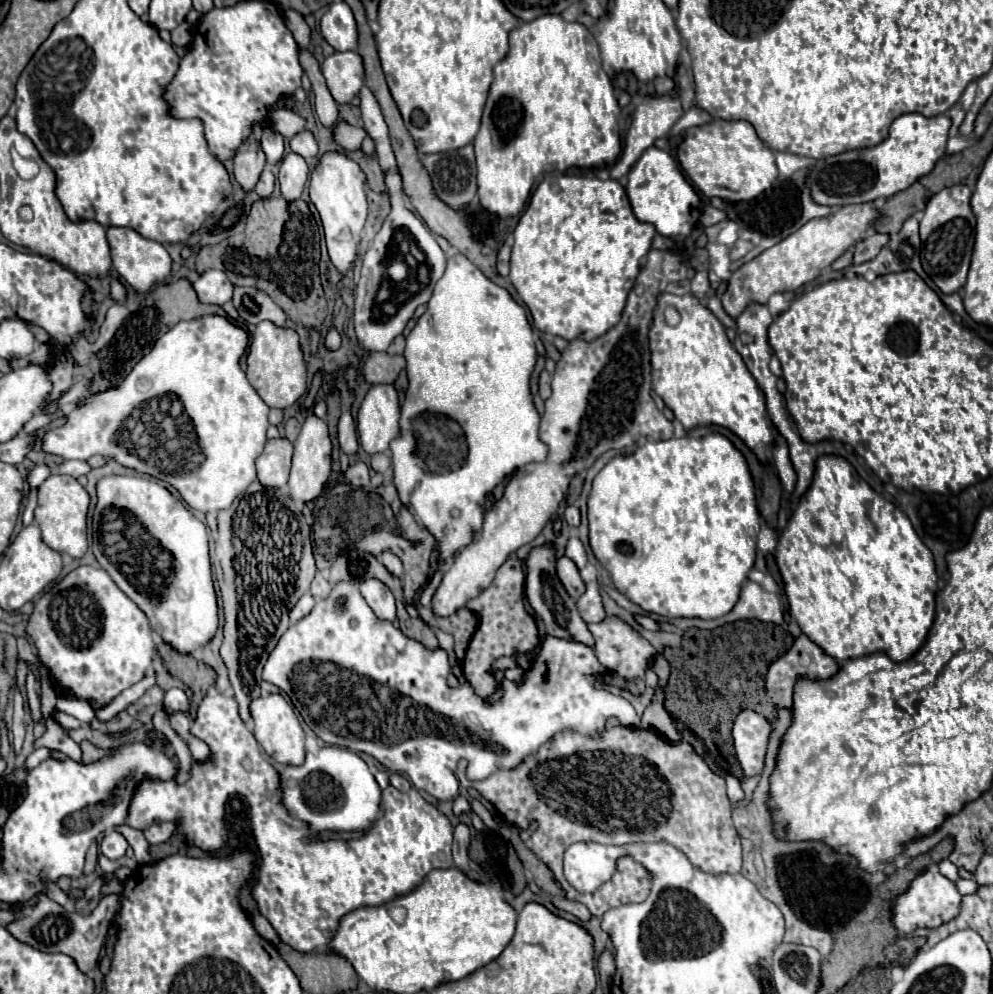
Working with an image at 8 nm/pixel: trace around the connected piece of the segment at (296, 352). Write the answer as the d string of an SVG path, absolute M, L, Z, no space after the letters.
M259 322L251 332L247 352L247 380L269 408L289 408L305 392L305 362L299 336L291 328L277 328L273 322Z

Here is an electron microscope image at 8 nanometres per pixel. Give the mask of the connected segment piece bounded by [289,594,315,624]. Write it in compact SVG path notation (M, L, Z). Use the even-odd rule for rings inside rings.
M305 594L303 598L299 598L299 602L293 606L293 610L291 610L291 614L289 614L291 624L295 624L295 622L299 622L301 618L305 618L305 616L311 612L313 606L315 606L315 600L313 600L311 594Z

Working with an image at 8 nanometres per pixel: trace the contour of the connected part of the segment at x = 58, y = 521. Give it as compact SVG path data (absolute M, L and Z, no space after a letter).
M57 474L49 476L39 486L39 504L35 508L35 524L41 528L43 542L59 554L81 558L87 552L87 510L89 494L75 478Z

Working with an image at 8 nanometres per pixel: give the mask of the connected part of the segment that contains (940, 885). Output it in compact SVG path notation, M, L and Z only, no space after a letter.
M931 864L927 870L919 872L913 878L913 882L909 884L909 888L905 892L895 896L893 906L891 906L891 924L895 926L895 930L899 932L901 938L909 938L919 928L937 928L959 916L961 898L963 896L959 894L955 882L945 878L939 872L937 864Z

